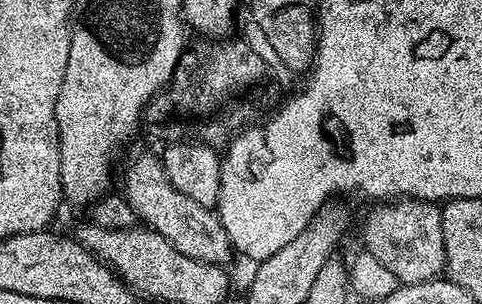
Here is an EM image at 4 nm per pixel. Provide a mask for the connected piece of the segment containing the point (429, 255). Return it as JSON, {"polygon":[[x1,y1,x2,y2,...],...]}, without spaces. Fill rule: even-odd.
{"polygon":[[400,199,395,203,380,203,364,221,363,248,386,271,395,275,400,285,413,285,437,280,444,273,444,240,442,239,441,206,431,201]]}

